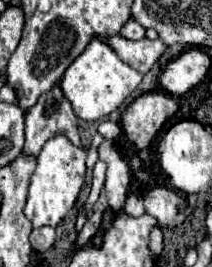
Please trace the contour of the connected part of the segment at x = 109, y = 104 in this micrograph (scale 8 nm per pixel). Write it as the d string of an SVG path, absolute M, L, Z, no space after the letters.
M93 38L89 46L83 50L83 54L65 70L61 78L61 88L65 98L71 102L75 116L93 122L117 110L125 102L125 98L141 84L141 80L143 74L125 64L107 42Z

